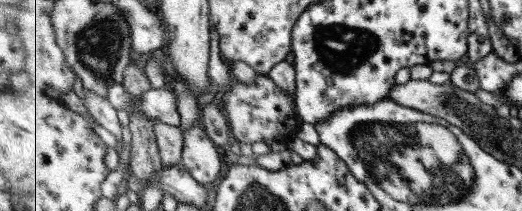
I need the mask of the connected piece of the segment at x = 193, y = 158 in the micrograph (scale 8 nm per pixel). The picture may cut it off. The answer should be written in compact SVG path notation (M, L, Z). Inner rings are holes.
M201 118L192 128L183 132L182 165L204 186L213 184L226 171L220 149L205 135Z

